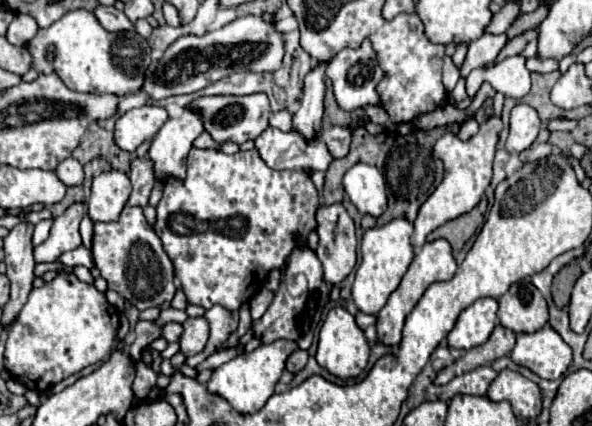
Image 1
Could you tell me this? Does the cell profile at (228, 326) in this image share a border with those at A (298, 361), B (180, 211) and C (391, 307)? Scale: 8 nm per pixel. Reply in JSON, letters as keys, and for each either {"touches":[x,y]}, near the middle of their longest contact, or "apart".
{"A":"apart","B":{"touches":[223,307]},"C":"apart"}

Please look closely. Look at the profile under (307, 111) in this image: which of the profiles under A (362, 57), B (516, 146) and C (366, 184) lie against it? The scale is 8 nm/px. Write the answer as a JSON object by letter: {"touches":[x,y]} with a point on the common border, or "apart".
{"A":{"touches":[325,70]},"B":"apart","C":"apart"}

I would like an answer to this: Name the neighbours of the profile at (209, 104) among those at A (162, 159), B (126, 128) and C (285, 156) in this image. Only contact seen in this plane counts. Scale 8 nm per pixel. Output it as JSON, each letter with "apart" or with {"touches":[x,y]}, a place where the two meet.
{"A":{"touches":[199,115]},"B":"apart","C":{"touches":[261,132]}}

